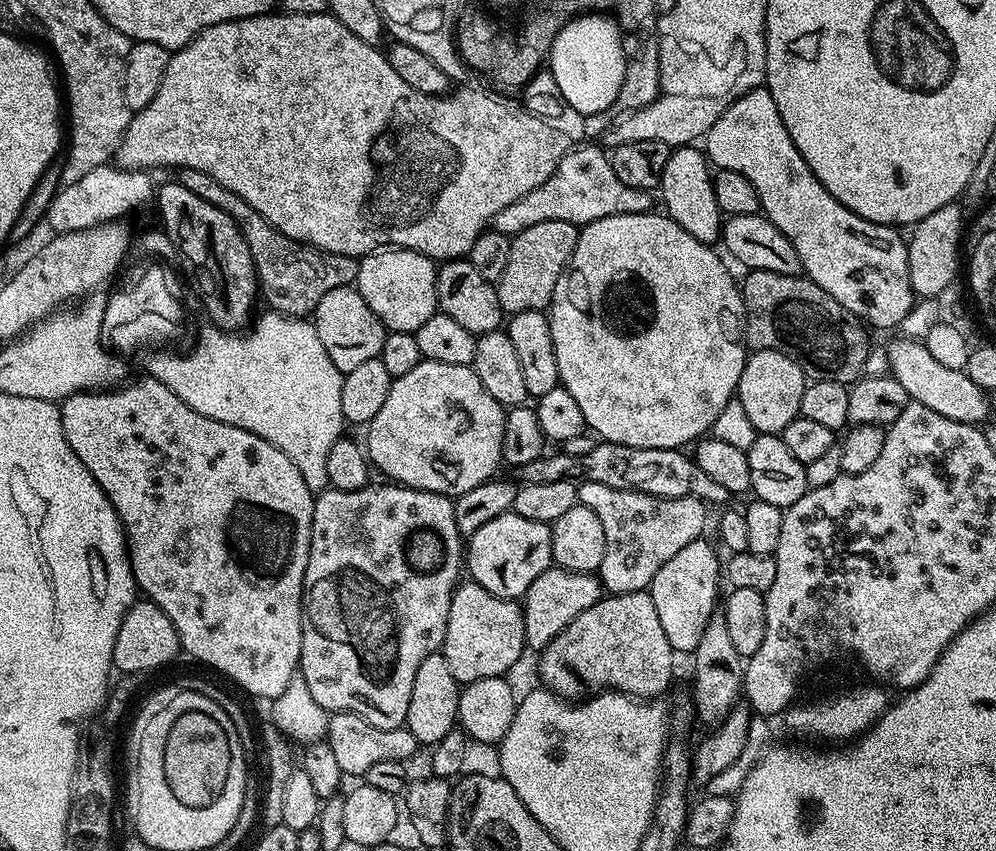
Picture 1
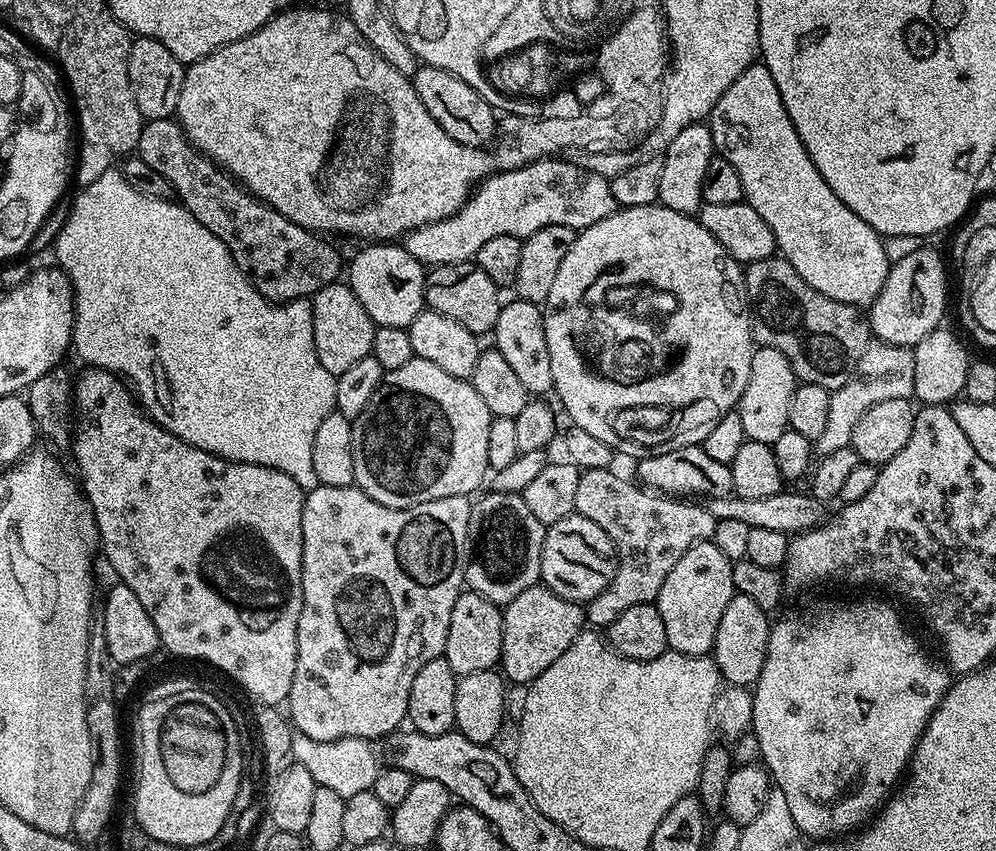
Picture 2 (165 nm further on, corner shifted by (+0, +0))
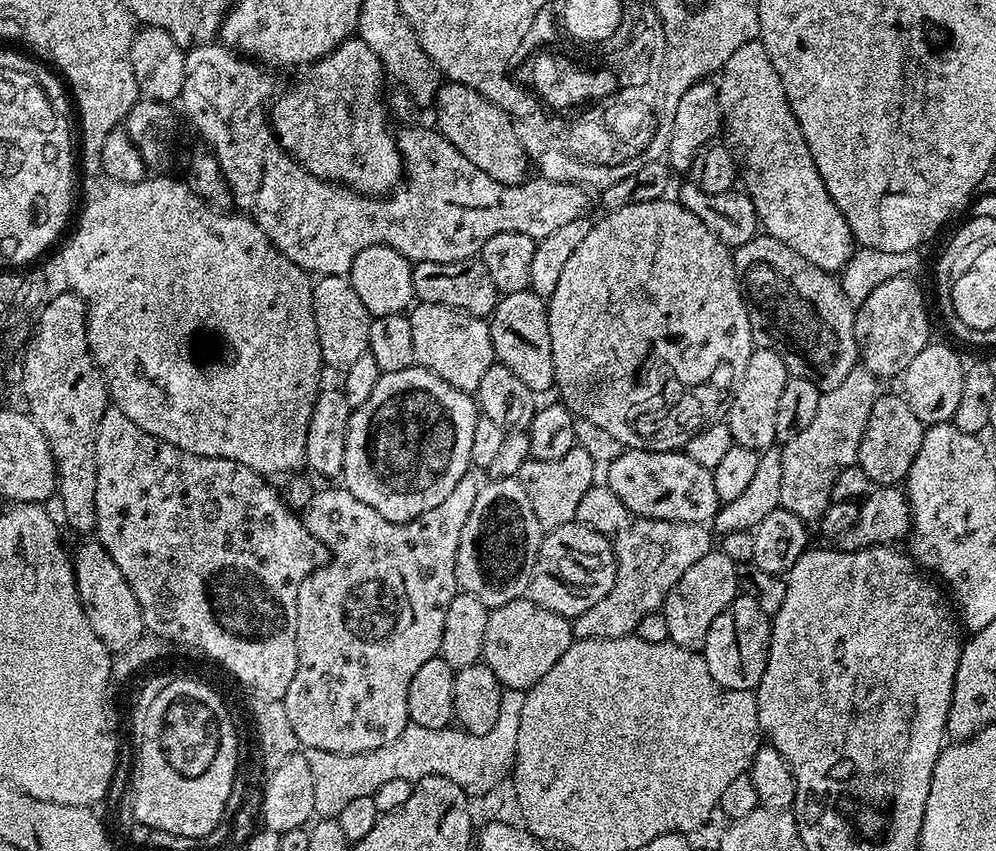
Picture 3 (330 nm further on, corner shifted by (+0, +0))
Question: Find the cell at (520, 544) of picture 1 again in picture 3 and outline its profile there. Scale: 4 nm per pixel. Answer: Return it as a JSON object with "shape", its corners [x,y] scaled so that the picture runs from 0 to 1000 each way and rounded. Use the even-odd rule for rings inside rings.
{"shape":[[[521,564],[487,568],[476,589],[476,599],[472,599],[472,609],[468,609],[468,618],[464,618],[458,657],[459,692],[476,698],[491,717],[523,704],[534,683],[543,629],[540,608]]]}

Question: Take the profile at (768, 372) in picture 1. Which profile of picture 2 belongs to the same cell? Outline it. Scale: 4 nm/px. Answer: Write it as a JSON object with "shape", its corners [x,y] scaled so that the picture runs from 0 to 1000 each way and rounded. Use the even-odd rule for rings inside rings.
{"shape":[[[760,408],[756,412],[753,444],[749,449],[749,458],[741,476],[745,505],[750,516],[775,523],[781,519],[781,515],[785,515],[787,508],[792,506],[793,468],[797,468],[800,450],[793,425],[789,425],[789,416],[784,416],[776,409]]]}

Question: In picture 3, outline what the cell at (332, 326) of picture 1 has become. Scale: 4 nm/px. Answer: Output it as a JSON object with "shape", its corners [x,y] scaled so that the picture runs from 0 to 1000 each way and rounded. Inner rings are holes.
{"shape":[[[348,324],[320,325],[313,335],[313,354],[322,424],[338,435],[350,432],[358,421],[370,414],[371,383],[376,373],[367,364],[367,360],[363,360],[363,350],[355,345],[355,336]]]}

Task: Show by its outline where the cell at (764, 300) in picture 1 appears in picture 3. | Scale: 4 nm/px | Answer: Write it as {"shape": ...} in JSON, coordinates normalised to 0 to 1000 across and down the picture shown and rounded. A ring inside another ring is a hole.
{"shape":[[[760,275],[753,280],[753,284],[741,289],[735,296],[735,307],[739,328],[743,331],[751,358],[755,403],[759,409],[777,411],[777,416],[781,416],[781,421],[789,425],[794,441],[817,449],[817,454],[821,454],[824,462],[842,454],[848,447],[849,439],[853,439],[853,435],[861,431],[857,397],[859,362],[855,353],[849,350],[842,328],[836,321],[809,308],[809,303],[801,298],[801,294],[789,289],[789,284],[781,284],[781,280],[770,275]]]}

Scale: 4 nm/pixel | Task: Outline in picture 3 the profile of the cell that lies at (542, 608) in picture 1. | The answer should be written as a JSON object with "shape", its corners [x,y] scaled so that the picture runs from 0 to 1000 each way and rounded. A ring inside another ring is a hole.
{"shape":[[[533,703],[513,705],[491,718],[484,778],[496,787],[503,806],[526,813],[548,797],[552,783],[568,769],[575,751],[571,725],[556,722],[556,717],[540,712]]]}

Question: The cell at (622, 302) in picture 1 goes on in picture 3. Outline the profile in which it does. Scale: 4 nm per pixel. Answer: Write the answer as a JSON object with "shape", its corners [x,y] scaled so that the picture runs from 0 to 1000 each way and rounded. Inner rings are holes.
{"shape":[[[668,233],[668,234],[665,234],[665,235],[658,235],[658,236],[657,236],[657,237],[645,237],[645,239],[644,239],[644,240],[642,240],[642,241],[641,241],[641,242],[624,242],[624,247],[616,247],[616,248],[615,248],[615,249],[611,249],[611,250],[609,250],[609,251],[606,251],[606,253],[603,253],[603,255],[604,255],[604,256],[603,256],[603,259],[602,259],[602,260],[601,260],[601,259],[600,259],[600,257],[599,257],[599,259],[598,259],[598,260],[597,260],[597,262],[595,262],[595,266],[594,266],[594,269],[593,269],[593,270],[592,270],[592,275],[588,275],[588,281],[586,281],[586,282],[585,282],[585,284],[584,284],[584,286],[583,286],[583,287],[582,287],[582,288],[580,288],[580,294],[576,294],[576,300],[574,300],[574,301],[573,301],[573,303],[571,303],[571,306],[570,306],[570,307],[569,307],[569,308],[568,308],[568,314],[567,314],[567,315],[566,315],[566,316],[564,316],[564,323],[563,323],[563,324],[561,324],[561,327],[560,327],[560,336],[559,336],[559,337],[558,337],[558,340],[557,340],[557,341],[556,341],[556,345],[555,345],[555,347],[554,347],[554,348],[551,348],[551,349],[549,349],[549,353],[548,353],[548,356],[549,356],[549,360],[550,360],[550,377],[551,377],[551,378],[552,378],[552,411],[556,411],[556,439],[557,439],[557,441],[558,441],[558,450],[557,450],[557,452],[556,452],[556,456],[557,456],[557,459],[558,459],[558,461],[559,461],[559,462],[560,462],[560,461],[561,461],[561,459],[562,459],[562,465],[563,465],[563,467],[562,467],[562,465],[561,465],[561,469],[562,469],[562,470],[563,470],[563,471],[564,471],[564,474],[565,474],[565,476],[566,476],[566,478],[567,478],[567,479],[571,479],[571,482],[573,482],[573,483],[574,483],[574,486],[575,486],[575,489],[577,489],[577,490],[579,490],[579,491],[581,491],[581,492],[584,492],[584,494],[587,494],[587,495],[588,495],[588,496],[596,496],[596,497],[597,497],[597,498],[598,498],[598,499],[599,499],[599,501],[601,501],[601,503],[602,503],[602,504],[603,504],[603,505],[608,505],[608,506],[610,506],[610,508],[611,508],[611,509],[612,509],[612,511],[614,511],[614,512],[615,512],[615,515],[620,515],[620,519],[624,519],[624,521],[626,521],[626,522],[627,522],[627,524],[628,524],[628,528],[633,528],[633,526],[644,526],[644,528],[645,528],[645,529],[653,529],[653,530],[654,530],[654,531],[677,531],[677,530],[680,530],[680,529],[683,529],[683,528],[686,528],[686,525],[687,525],[687,522],[688,522],[688,521],[689,521],[689,519],[693,519],[693,515],[697,515],[697,510],[701,510],[701,509],[702,509],[702,508],[704,508],[704,505],[706,505],[706,503],[708,503],[708,502],[709,502],[709,501],[713,501],[713,499],[714,499],[714,498],[721,498],[721,497],[724,497],[724,494],[725,494],[725,490],[726,490],[726,489],[723,489],[723,488],[725,488],[725,486],[726,486],[726,484],[727,484],[727,488],[728,488],[728,485],[730,485],[730,484],[731,484],[731,483],[732,483],[732,479],[733,479],[733,471],[734,471],[734,468],[735,468],[735,462],[736,462],[736,459],[737,459],[737,457],[738,457],[738,455],[739,455],[739,452],[740,452],[740,451],[742,451],[742,449],[743,449],[743,445],[744,445],[744,444],[745,444],[745,439],[746,439],[746,438],[747,438],[747,437],[749,437],[749,425],[753,425],[753,421],[754,421],[754,420],[755,420],[755,417],[756,417],[756,416],[757,416],[757,405],[756,405],[756,403],[755,403],[755,384],[754,384],[754,383],[753,383],[753,374],[752,374],[752,373],[751,373],[751,358],[750,358],[750,356],[749,356],[749,354],[748,354],[748,351],[747,351],[747,344],[746,344],[746,342],[745,342],[745,340],[744,340],[744,337],[743,337],[743,331],[742,331],[742,329],[740,329],[740,328],[739,328],[739,318],[738,318],[738,317],[737,317],[737,308],[736,308],[736,307],[735,307],[735,296],[734,296],[734,295],[733,295],[733,294],[732,294],[732,293],[731,293],[731,290],[729,290],[729,289],[728,289],[728,288],[727,288],[727,287],[726,287],[726,286],[725,286],[725,284],[724,284],[724,283],[723,283],[723,282],[722,282],[722,280],[721,280],[721,278],[720,278],[720,277],[719,277],[719,276],[717,276],[717,275],[716,275],[716,273],[715,273],[715,271],[714,271],[714,270],[712,270],[712,269],[711,269],[711,268],[710,268],[710,267],[709,267],[709,266],[705,266],[705,261],[701,261],[701,256],[697,256],[697,251],[693,251],[693,247],[689,247],[689,246],[688,246],[688,244],[687,244],[687,243],[686,243],[686,242],[684,242],[684,241],[683,241],[683,240],[682,240],[682,239],[681,239],[681,237],[680,237],[680,236],[679,236],[679,235],[678,235],[678,234],[675,234],[675,233]]]}

